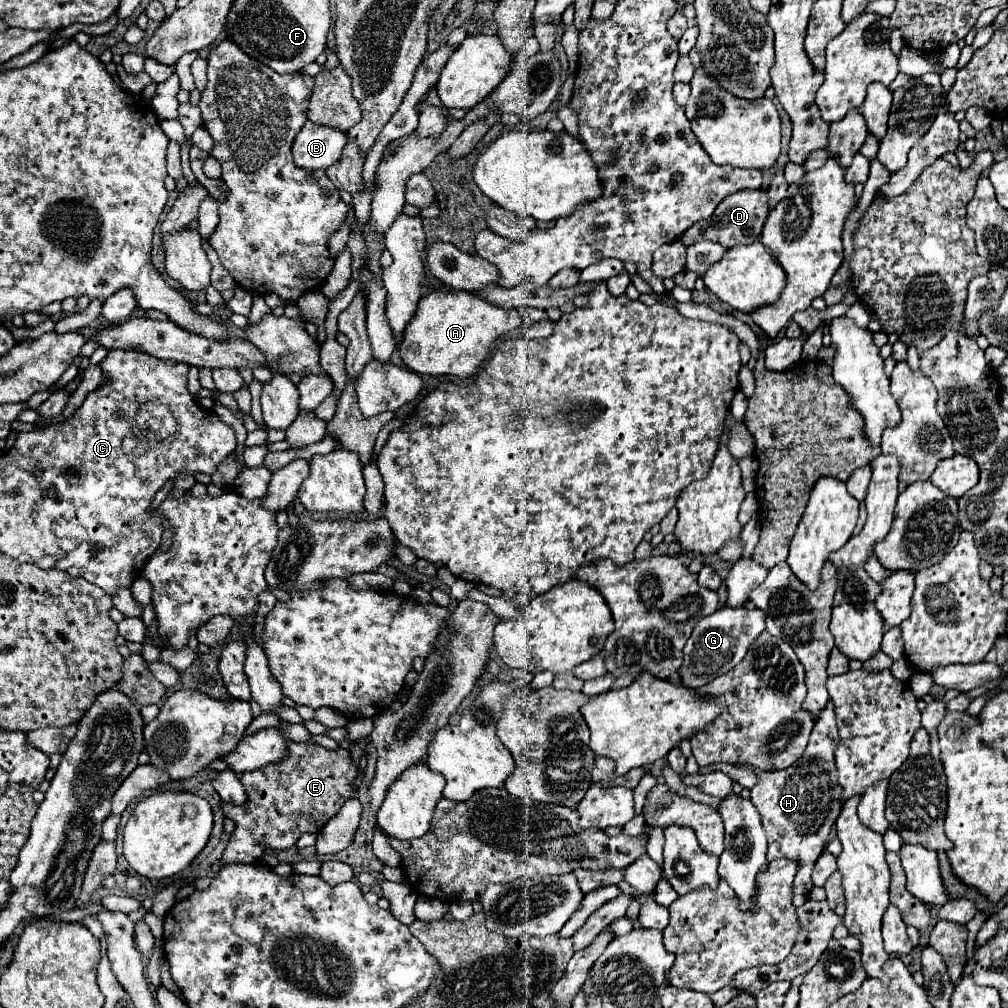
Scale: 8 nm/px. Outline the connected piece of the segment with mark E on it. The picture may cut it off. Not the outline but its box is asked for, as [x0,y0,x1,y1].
[223,742,357,864]

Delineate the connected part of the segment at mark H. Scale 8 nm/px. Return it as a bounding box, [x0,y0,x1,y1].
[751,700,841,896]

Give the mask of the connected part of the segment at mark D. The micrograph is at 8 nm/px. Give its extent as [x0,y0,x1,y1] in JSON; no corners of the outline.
[679,190,769,248]

